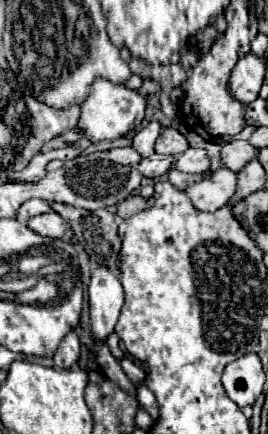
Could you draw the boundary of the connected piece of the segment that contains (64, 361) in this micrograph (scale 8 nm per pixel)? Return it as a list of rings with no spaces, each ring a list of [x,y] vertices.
[[[70,330],[62,338],[62,342],[54,354],[54,366],[56,368],[70,368],[78,362],[78,356],[80,356],[80,340],[78,340],[78,334],[74,330]]]

